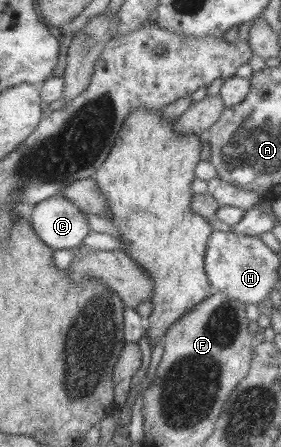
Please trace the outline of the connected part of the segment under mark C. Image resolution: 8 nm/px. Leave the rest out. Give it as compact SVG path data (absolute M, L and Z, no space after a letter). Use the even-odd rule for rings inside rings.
M54 195L35 203L28 220L32 231L50 249L71 249L79 246L90 230L85 215L67 199Z

